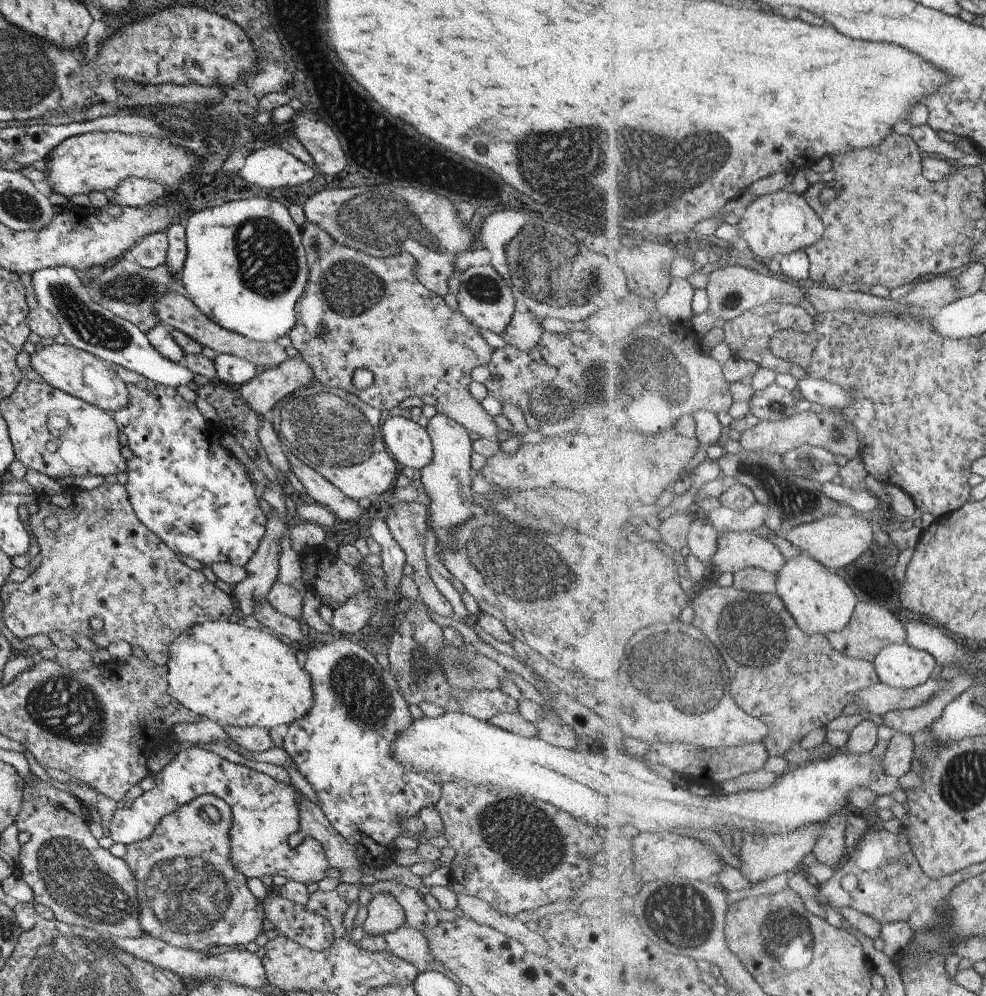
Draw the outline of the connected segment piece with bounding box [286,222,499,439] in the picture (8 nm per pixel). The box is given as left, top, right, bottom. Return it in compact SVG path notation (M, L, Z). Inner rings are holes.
M304 222L301 225L301 242L306 252L306 263L308 264L308 279L305 283L303 294L297 299L294 308L295 324L289 329L286 334L291 341L291 346L299 352L300 357L311 367L313 381L319 382L327 388L343 389L349 392L352 388L351 378L353 378L353 372L357 368L363 368L363 370L369 370L373 377L373 382L367 388L363 390L354 391L353 394L365 402L370 407L380 410L384 415L389 415L391 408L397 407L397 404L405 398L411 398L411 396L433 396L435 398L435 410L437 413L453 419L461 428L465 429L468 433L473 432L477 436L481 436L486 439L495 439L496 434L499 432L497 425L494 423L492 416L481 407L479 402L467 391L467 385L471 382L471 370L475 366L483 366L489 362L491 350L487 343L482 339L482 336L476 331L477 328L471 324L467 317L464 317L458 310L454 312L444 304L442 296L435 293L433 290L427 289L424 285L419 284L417 277L414 275L415 261L411 255L407 252L394 253L391 256L367 256L365 253L356 251L355 249L347 246L343 246L334 242L330 234L328 235L323 229L320 229L314 224Z

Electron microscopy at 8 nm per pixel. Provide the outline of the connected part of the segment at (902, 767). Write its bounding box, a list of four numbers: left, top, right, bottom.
[886,731,916,778]

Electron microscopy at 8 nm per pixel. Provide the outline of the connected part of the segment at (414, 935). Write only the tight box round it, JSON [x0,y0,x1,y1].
[382,925,445,973]

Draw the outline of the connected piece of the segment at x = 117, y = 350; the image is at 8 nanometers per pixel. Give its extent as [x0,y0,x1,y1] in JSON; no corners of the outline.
[30,267,194,388]

